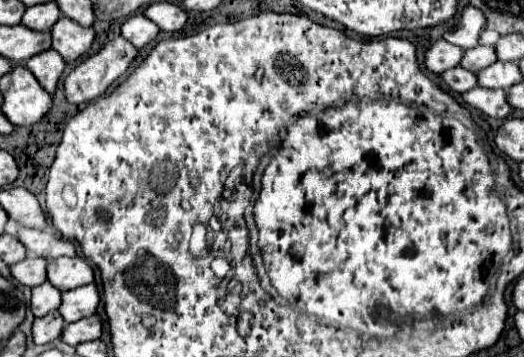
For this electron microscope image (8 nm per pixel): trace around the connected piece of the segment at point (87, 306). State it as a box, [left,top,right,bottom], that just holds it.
[59,283,101,323]

